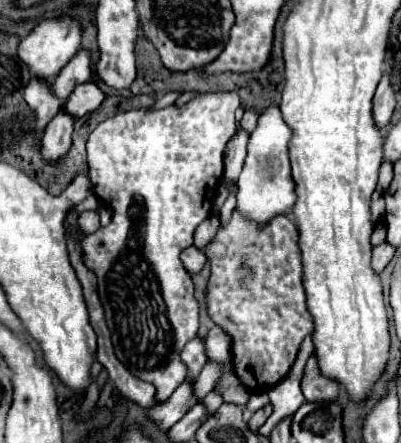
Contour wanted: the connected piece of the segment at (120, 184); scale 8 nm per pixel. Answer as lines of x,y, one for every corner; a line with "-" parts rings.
216,91
214,95
198,95
196,99
188,101
182,107
170,105
164,109
130,109
124,113
118,113
106,121
102,121
88,137
88,165
90,165
90,181
92,181
92,189
94,193
112,207
112,221
106,227
100,227
96,233
86,235
82,241
82,249
84,249
84,261
86,265
96,273
98,277
98,295
100,301
104,305
106,311
106,321
112,333
112,343
114,343
114,351
116,357
142,381
154,383
156,391
158,391
158,403
166,401
174,389
184,381
186,375
186,367
180,361
180,351
182,347
194,339
196,331
198,331
198,303
194,299
194,285
190,279
190,273
184,269
182,261
180,261
180,251
184,247
192,245
192,235
196,231
196,227
210,215
212,203
214,203
214,191
218,189
218,179
222,177
222,157
224,157
224,147
228,143
228,139
236,133
236,117
234,111
240,105
240,97
236,91

